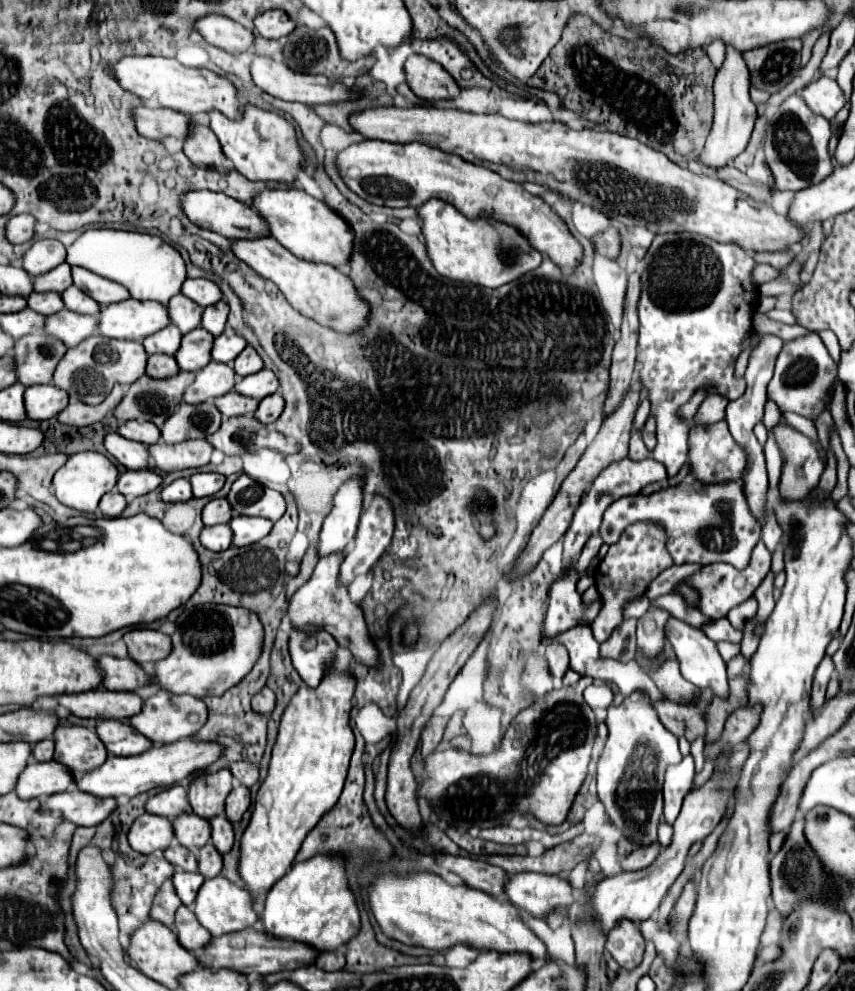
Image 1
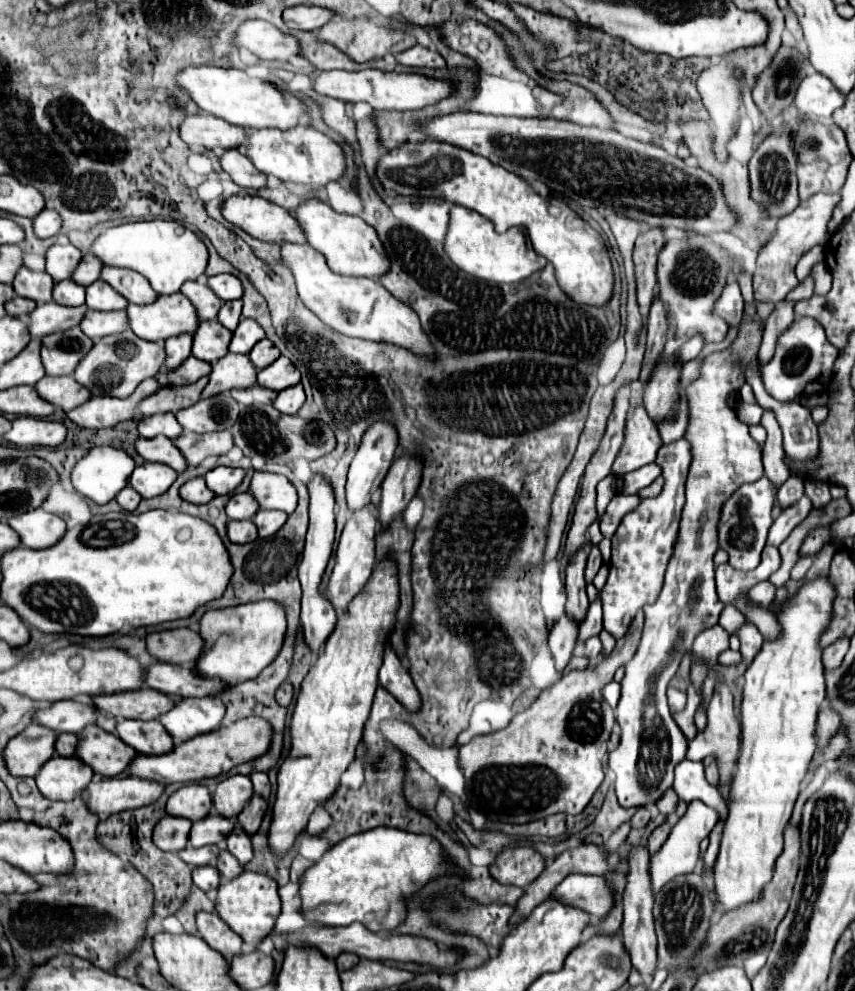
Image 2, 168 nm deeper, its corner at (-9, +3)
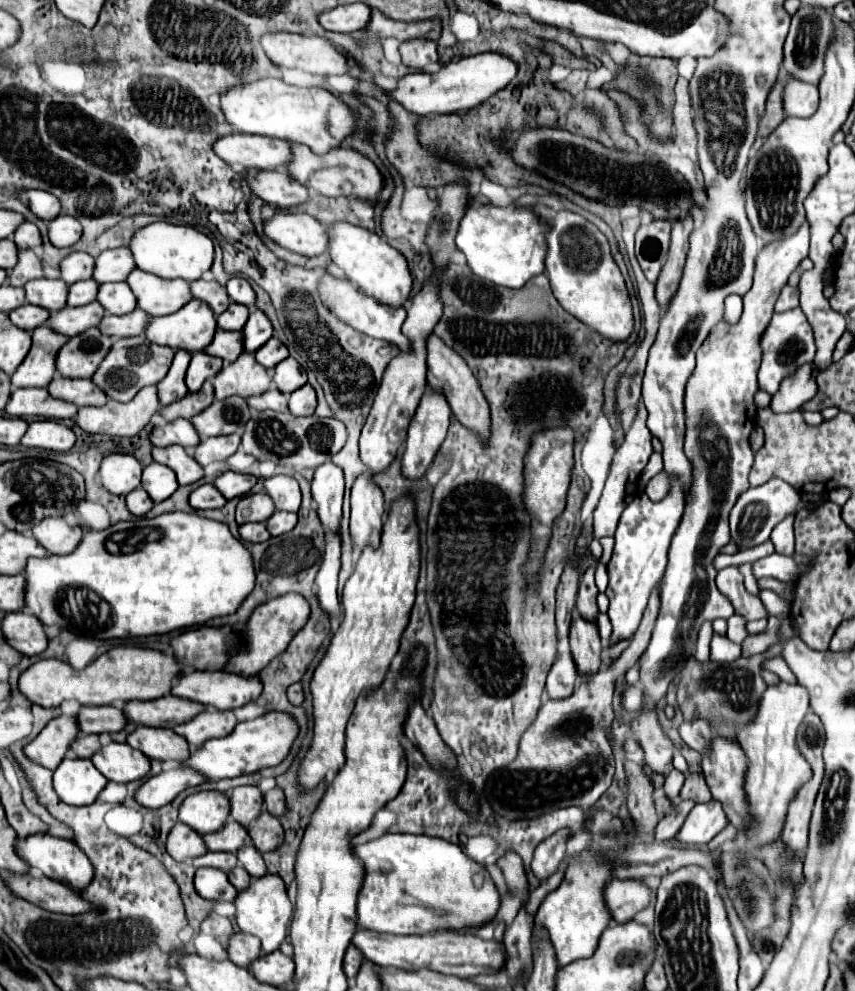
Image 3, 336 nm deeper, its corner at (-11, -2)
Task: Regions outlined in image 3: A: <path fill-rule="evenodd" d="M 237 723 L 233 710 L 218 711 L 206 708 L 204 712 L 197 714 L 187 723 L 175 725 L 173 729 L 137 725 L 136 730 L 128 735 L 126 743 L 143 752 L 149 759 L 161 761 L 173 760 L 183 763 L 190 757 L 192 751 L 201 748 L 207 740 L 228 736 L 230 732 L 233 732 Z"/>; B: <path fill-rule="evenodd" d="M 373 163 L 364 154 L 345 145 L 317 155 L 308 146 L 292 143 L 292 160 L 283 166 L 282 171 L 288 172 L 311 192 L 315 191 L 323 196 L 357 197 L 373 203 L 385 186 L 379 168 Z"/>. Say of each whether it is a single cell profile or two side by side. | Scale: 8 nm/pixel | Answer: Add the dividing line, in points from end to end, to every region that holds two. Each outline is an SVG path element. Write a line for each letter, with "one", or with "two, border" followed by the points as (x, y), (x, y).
A: two, border (172, 730), (183, 737), (191, 751)
B: one

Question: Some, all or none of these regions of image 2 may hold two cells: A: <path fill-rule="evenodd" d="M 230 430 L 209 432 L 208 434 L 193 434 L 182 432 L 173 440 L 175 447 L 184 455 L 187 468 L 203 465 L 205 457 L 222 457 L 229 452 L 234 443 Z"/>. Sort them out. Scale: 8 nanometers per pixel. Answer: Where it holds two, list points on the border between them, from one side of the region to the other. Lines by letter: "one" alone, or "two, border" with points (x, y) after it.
A: one

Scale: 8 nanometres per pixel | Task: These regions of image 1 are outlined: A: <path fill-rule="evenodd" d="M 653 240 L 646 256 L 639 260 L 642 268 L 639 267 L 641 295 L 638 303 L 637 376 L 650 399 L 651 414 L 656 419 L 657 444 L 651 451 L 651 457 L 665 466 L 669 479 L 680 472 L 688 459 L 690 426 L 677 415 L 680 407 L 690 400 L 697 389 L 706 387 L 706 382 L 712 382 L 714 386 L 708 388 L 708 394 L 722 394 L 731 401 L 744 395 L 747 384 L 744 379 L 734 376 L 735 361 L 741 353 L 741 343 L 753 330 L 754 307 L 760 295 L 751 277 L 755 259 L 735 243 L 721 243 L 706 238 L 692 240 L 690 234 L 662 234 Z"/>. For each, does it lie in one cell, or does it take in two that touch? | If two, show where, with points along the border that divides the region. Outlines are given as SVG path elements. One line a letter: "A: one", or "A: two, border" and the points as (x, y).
A: one

